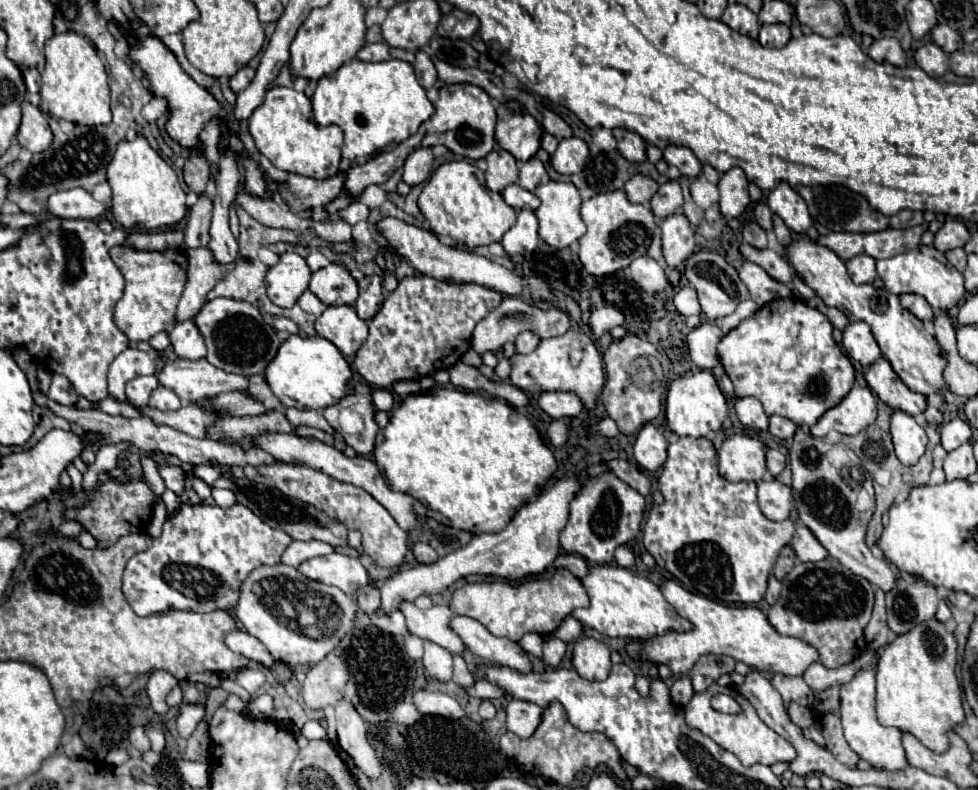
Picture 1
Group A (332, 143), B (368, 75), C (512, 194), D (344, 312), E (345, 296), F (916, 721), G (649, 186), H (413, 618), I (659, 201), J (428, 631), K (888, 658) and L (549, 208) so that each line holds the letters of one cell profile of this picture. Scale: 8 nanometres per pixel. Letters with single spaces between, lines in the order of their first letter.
A
B
C
D
E
F K
G
H J
I
L

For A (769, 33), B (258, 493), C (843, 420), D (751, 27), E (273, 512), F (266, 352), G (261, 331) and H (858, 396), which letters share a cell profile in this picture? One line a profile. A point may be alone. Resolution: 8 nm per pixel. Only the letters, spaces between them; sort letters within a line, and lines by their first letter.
A
B E
C H
D
F G

